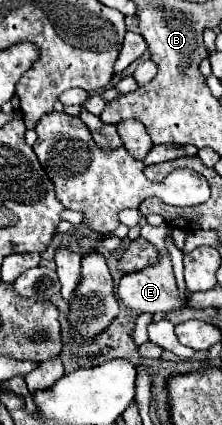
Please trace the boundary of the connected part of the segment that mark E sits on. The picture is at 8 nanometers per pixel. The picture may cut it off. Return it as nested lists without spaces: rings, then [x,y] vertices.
[[[145,225],[145,227],[141,227],[141,237],[147,239],[151,245],[155,245],[155,249],[159,251],[159,263],[149,265],[141,271],[123,275],[123,279],[117,285],[119,301],[125,303],[125,307],[129,307],[135,313],[167,313],[167,311],[177,311],[177,309],[187,307],[189,297],[179,293],[177,281],[175,281],[175,275],[173,275],[173,267],[171,267],[171,255],[169,255],[167,245],[165,245],[167,225],[159,225],[159,227]]]

